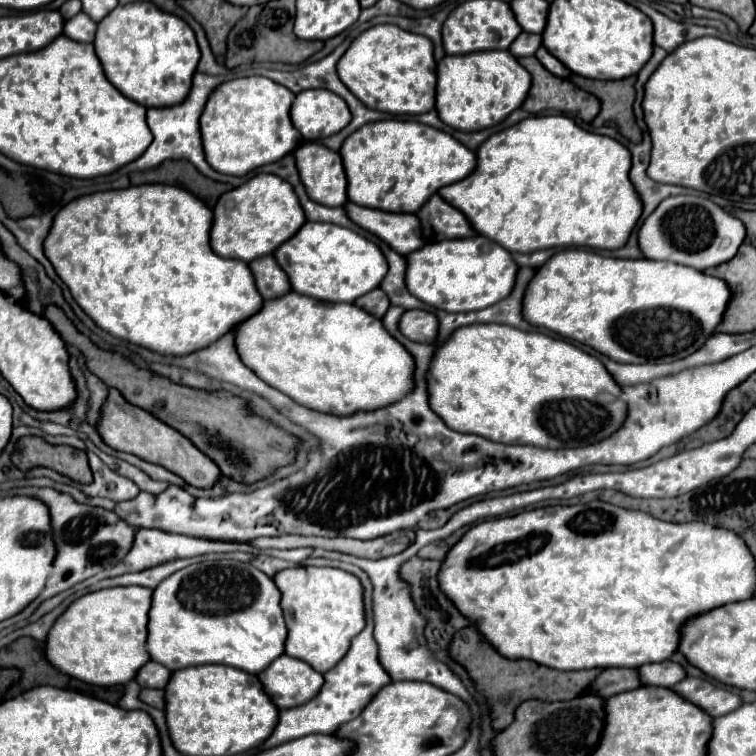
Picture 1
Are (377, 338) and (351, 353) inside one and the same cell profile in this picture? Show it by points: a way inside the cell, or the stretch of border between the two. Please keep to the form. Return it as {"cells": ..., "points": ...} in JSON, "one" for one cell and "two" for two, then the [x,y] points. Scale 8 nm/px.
{"cells":"one","points":[[364,342]]}

